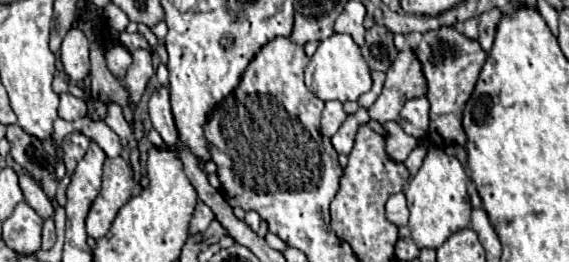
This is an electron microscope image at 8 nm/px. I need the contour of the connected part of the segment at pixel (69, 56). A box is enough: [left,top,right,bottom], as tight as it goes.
[61,29,90,82]

